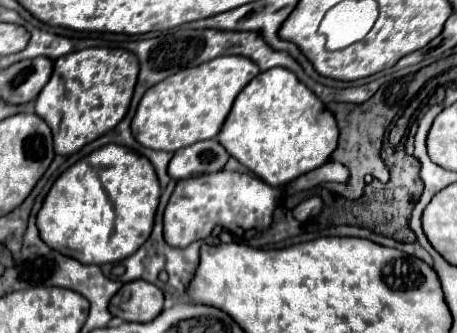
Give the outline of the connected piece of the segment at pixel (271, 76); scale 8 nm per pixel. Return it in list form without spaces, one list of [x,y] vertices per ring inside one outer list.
[[[273,67],[259,73],[237,95],[217,139],[231,157],[259,175],[265,183],[281,187],[329,161],[337,147],[339,129],[333,113],[295,77],[293,71]]]

